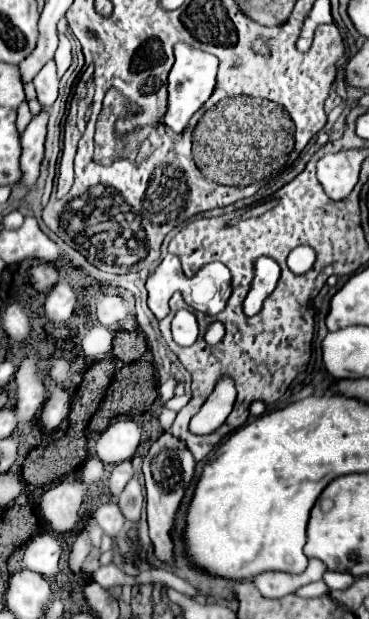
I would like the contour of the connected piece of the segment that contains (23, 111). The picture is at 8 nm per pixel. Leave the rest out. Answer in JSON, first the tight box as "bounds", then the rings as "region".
{"bounds":[16,100,30,132],"region":[[[24,100],[20,106],[18,106],[18,120],[16,120],[16,126],[18,126],[18,130],[20,132],[24,132],[24,128],[26,128],[26,122],[30,122],[30,110],[28,110],[28,102]]]}

